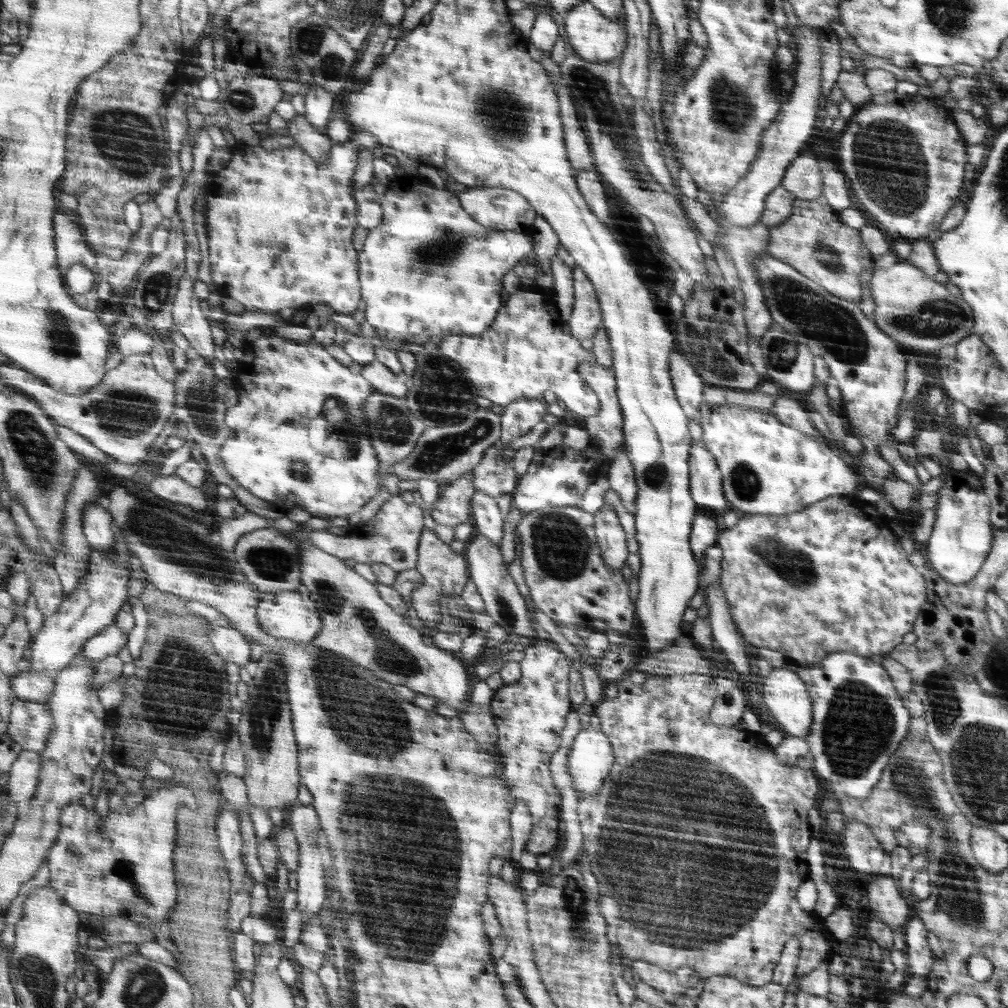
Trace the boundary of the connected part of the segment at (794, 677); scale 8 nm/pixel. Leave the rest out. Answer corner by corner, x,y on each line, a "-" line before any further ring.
788,668
773,669
768,676
763,677
761,690
764,691
764,703
772,712
783,734
798,738
811,734
811,726
814,722
814,698
808,692
807,684
804,684
798,674
794,674

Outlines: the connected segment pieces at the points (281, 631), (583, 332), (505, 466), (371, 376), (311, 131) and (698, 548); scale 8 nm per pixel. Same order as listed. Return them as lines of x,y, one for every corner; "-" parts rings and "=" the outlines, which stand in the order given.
303,589
260,595
258,619
268,635
279,639
292,639
308,643
323,630
323,617
320,616
313,599
=
578,265
574,268
574,290
575,306
570,313
570,331
578,340
592,340
603,325
602,311
590,279
=
495,445
486,449
471,472
475,492
484,492
494,499
513,492
520,484
519,473
515,471
511,460
=
376,359
363,365
361,375
375,385
376,391
406,398
406,390
409,386
404,384
404,379
407,376
402,374
402,378
398,378
399,373
394,374
391,368
=
302,114
292,118
287,129
296,145
308,152
308,156
316,156
320,163
328,159
333,142
326,132
315,128
=
699,514
695,516
694,526
691,528
690,544
695,554
695,560
702,565
708,550
717,544
722,531
721,521
713,514

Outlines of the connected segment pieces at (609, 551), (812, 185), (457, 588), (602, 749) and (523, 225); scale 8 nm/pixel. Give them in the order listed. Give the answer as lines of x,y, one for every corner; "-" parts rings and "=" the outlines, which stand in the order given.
606,503
593,514
596,517
596,537
603,552
603,560
612,570
622,570
628,557
627,535
620,525
614,505
=
800,152
786,169
781,186
796,199
819,199
823,195
823,173
815,152
=
423,526
418,548
418,559
415,570
422,574
423,582
411,593
410,609
414,616
421,619
423,626
434,629
442,622
440,600
445,597
461,596
468,582
469,572
466,556
451,550
450,544
442,542
436,532
=
582,729
568,752
568,773
572,777
576,796
592,796
614,764
615,756
609,738
600,729
=
474,188
458,195
463,208
488,228
514,232
529,230
538,216
524,196
508,188

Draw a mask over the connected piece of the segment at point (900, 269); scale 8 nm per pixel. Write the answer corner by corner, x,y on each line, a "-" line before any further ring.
898,260
894,266
874,269
872,297
875,302
874,320
879,329
903,346
924,352
956,344
975,329
975,312
963,295
954,295
946,285
926,275
908,260

